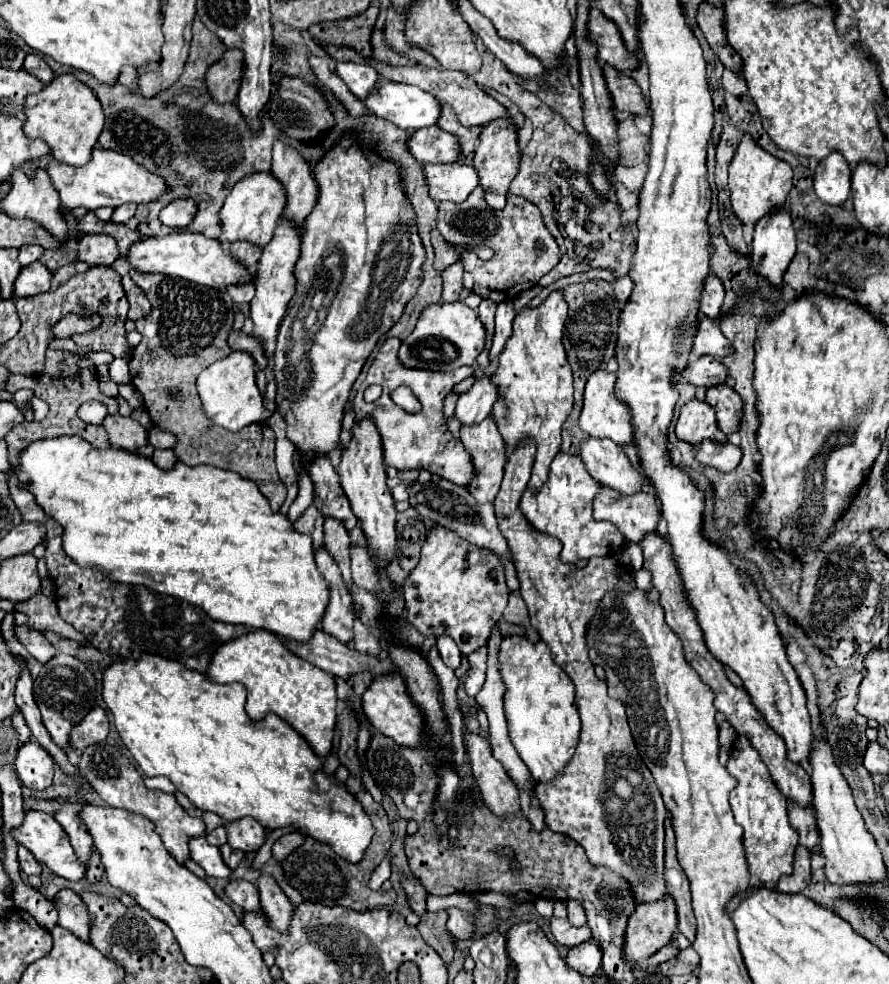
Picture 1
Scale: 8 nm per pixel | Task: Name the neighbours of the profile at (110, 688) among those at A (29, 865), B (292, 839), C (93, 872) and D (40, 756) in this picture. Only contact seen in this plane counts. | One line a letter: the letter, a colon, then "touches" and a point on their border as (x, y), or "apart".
A: apart
B: touches (301, 831)
C: apart
D: apart

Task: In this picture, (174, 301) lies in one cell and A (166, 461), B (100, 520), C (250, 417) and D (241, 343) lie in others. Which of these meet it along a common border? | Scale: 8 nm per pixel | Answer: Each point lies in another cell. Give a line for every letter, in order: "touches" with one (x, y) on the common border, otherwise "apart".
A: touches (175, 454)
B: touches (239, 475)
C: touches (202, 405)
D: touches (227, 342)

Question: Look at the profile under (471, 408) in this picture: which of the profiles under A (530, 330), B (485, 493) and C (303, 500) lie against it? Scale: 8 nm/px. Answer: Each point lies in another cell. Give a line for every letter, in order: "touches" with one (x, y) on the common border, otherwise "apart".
A: touches (497, 395)
B: touches (476, 423)
C: apart

